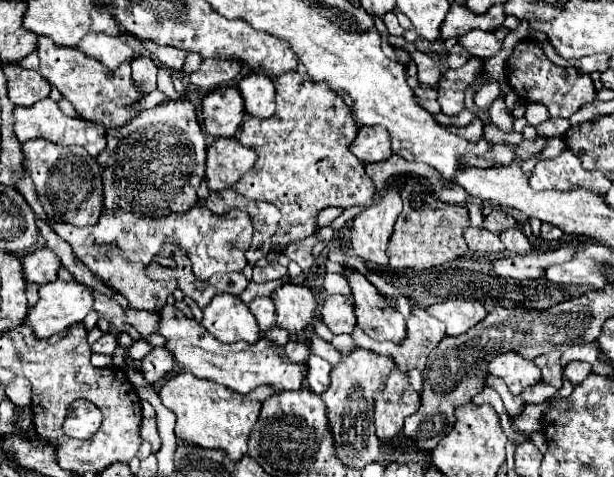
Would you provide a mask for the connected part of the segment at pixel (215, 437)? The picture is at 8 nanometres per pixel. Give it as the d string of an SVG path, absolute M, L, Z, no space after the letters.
M179 373L171 377L159 391L163 405L177 415L175 435L179 441L203 449L223 449L233 461L239 461L247 453L249 433L257 423L263 401L271 395L271 387L257 387L257 391L251 391L249 395L239 395L229 387L197 379L193 373Z

